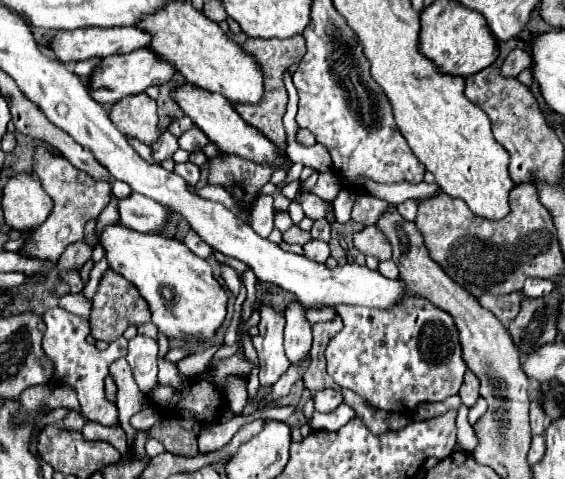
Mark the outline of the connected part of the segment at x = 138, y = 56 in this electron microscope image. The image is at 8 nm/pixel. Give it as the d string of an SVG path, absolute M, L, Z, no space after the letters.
M144 47L144 49L136 49L136 51L132 51L132 53L106 57L106 59L96 67L96 71L94 71L92 77L90 77L90 87L92 87L90 91L92 91L92 97L94 97L96 101L100 101L102 105L104 105L104 103L116 103L116 101L120 101L122 97L142 93L142 91L146 91L146 89L152 87L152 85L164 85L164 83L168 83L174 75L176 75L176 67L174 67L172 63L160 59L152 49Z

